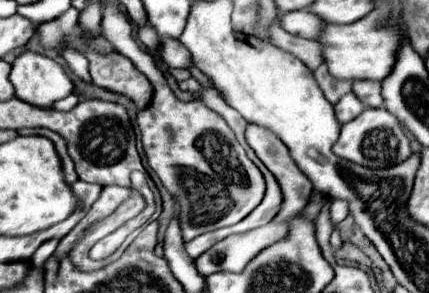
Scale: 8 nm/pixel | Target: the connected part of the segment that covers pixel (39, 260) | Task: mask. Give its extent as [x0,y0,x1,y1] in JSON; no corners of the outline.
[32,239,58,267]

